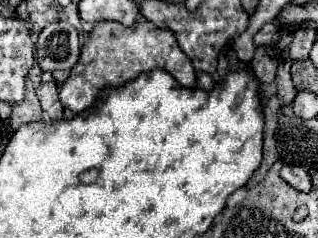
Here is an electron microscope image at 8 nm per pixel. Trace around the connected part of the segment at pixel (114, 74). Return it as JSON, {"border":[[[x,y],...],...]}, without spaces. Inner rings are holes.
{"border":[[[97,22],[81,48],[79,62],[71,68],[71,76],[59,88],[59,100],[71,112],[83,112],[95,102],[101,88],[121,86],[157,66],[167,70],[185,88],[195,86],[195,68],[181,52],[173,32],[161,30],[153,22],[135,22],[129,28],[117,22]]]}

